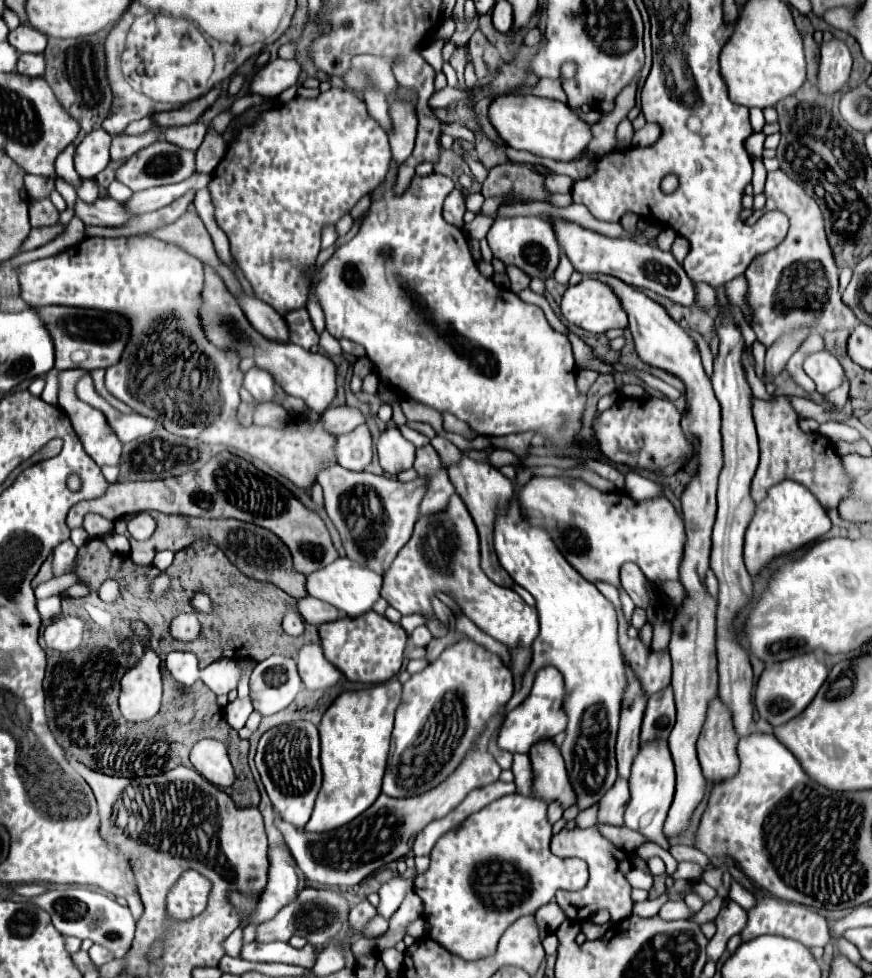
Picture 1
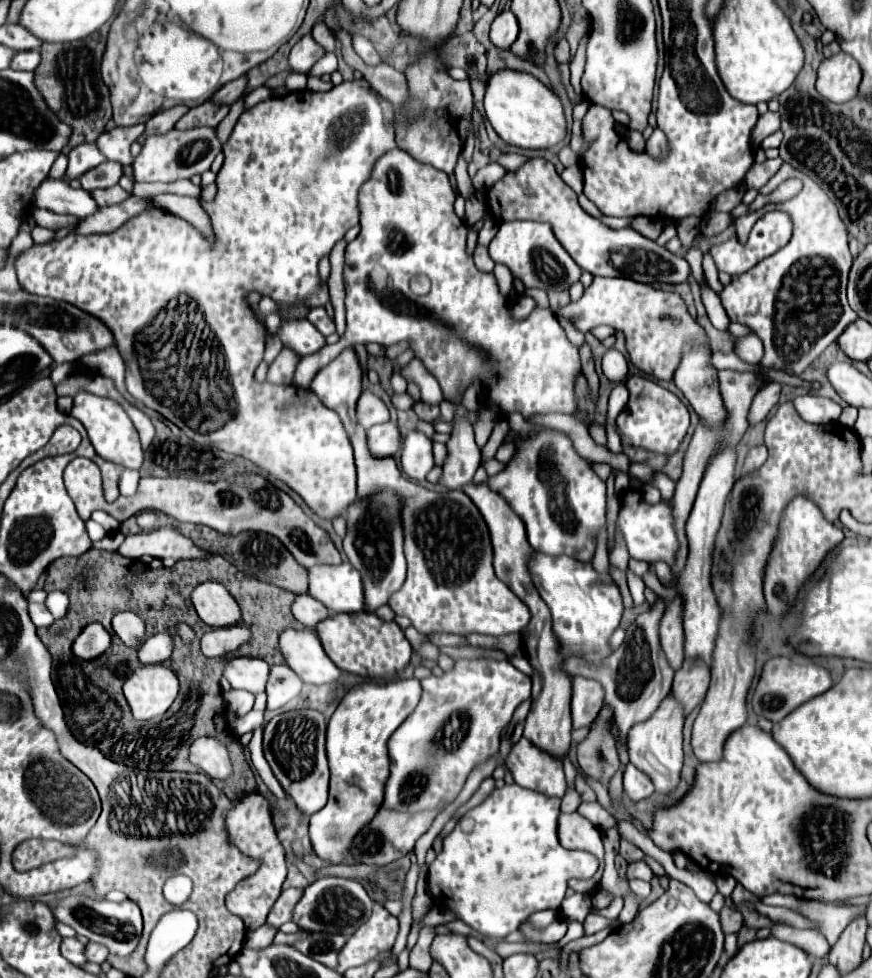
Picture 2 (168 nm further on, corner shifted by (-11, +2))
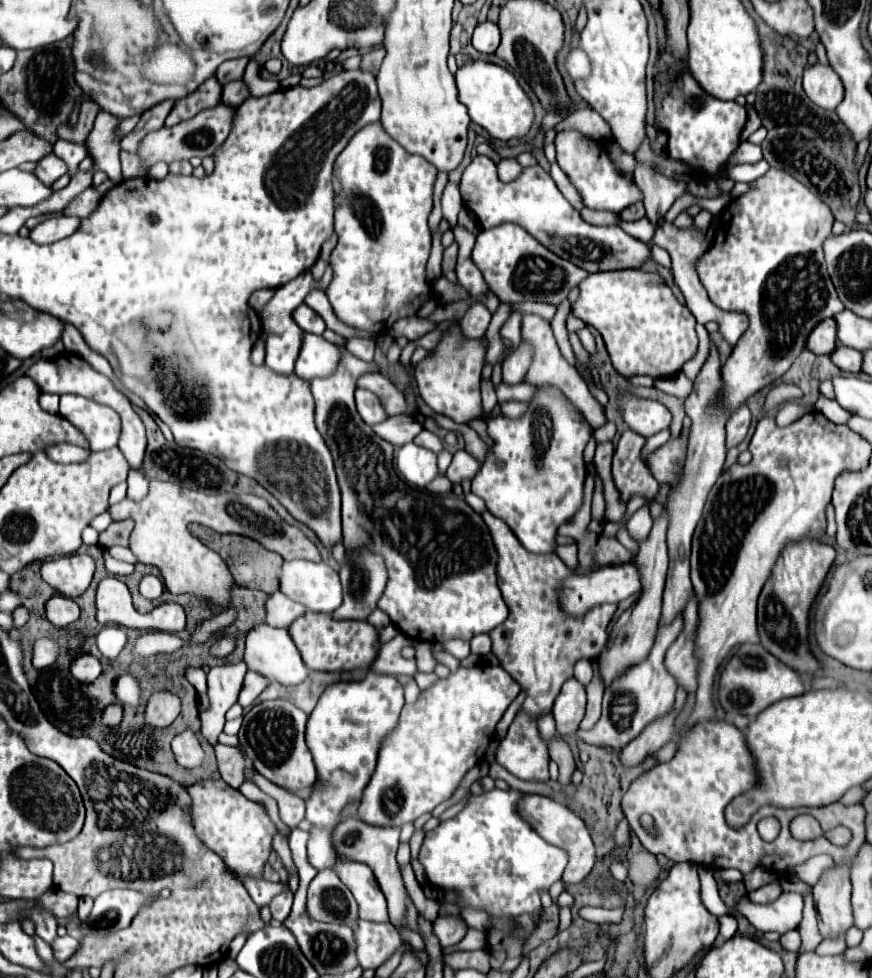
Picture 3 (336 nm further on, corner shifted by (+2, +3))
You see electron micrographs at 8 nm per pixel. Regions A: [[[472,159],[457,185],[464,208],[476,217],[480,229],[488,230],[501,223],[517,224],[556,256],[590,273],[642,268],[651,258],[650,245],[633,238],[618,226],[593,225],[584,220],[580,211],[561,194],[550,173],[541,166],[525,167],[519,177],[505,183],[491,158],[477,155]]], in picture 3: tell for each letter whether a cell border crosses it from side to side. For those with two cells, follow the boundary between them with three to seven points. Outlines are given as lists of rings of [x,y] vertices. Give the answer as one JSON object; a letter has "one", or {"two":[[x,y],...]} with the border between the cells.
{"A":"one"}

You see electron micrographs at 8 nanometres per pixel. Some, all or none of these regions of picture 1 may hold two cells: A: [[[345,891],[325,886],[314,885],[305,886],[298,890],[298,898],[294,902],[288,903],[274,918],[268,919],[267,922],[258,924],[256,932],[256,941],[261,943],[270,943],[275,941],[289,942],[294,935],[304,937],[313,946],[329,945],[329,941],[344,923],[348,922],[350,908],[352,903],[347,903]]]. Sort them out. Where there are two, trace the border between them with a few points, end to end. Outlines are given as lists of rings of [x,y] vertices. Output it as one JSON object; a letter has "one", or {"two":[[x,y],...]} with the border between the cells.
{"A":"one"}

